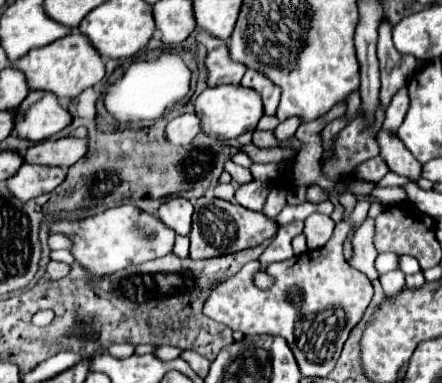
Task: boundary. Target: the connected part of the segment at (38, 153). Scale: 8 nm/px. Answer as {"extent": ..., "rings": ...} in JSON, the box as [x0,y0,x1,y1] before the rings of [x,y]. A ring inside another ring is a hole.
{"extent":[23,138,87,168],"rings":[[[77,138],[45,140],[31,146],[27,152],[23,152],[23,160],[27,164],[69,168],[77,160],[81,160],[85,152],[87,152],[87,140],[77,140]]]}

